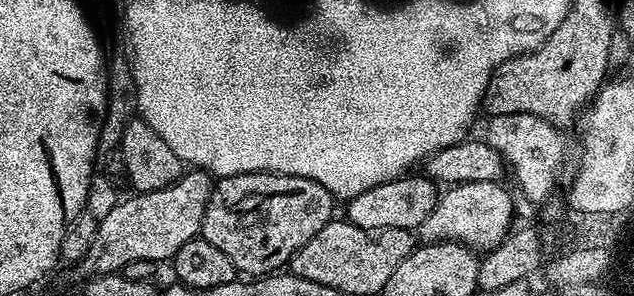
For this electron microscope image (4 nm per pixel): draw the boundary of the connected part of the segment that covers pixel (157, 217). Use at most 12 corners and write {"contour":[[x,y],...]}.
{"contour":[[201,169],[134,193],[98,220],[82,277],[173,260],[199,238]]}

